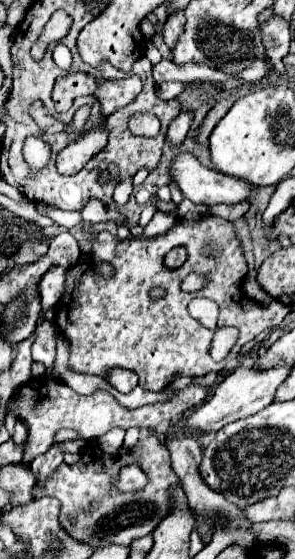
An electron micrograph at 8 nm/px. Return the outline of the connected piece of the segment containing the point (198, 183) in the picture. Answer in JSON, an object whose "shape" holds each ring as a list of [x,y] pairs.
{"shape":[[[180,153],[170,165],[168,165],[168,175],[170,179],[178,185],[178,189],[182,191],[182,195],[186,199],[190,199],[192,203],[202,203],[202,205],[216,205],[216,203],[238,203],[238,201],[246,201],[256,197],[254,185],[250,185],[244,179],[236,179],[230,175],[224,175],[220,171],[212,171],[208,167],[204,167],[192,153]]]}

